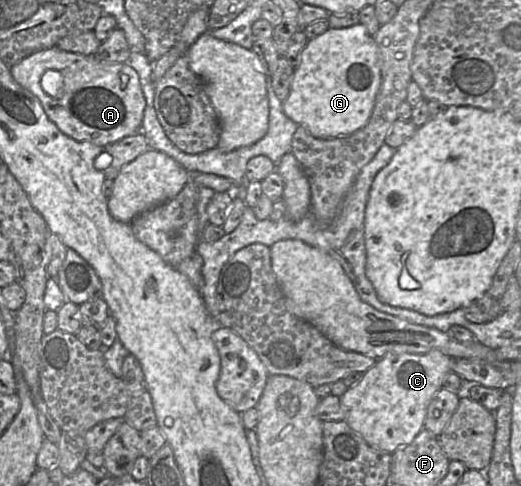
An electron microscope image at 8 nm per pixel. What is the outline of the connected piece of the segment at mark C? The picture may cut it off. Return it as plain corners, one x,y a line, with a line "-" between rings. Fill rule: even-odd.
437,349
424,354
387,353
362,376
353,387
347,388
340,396
340,404
345,413
345,422
374,449
392,454
397,449
410,444
424,428
424,420
433,396
442,388
442,380
451,372
452,358

